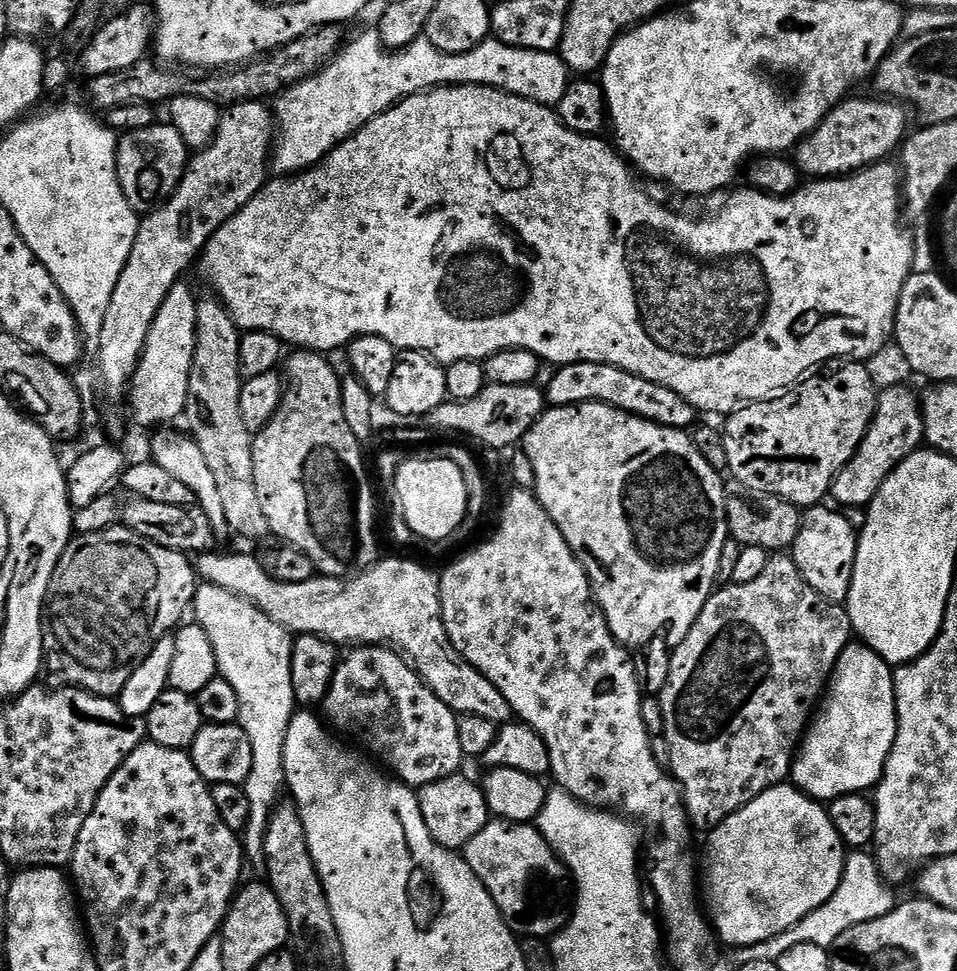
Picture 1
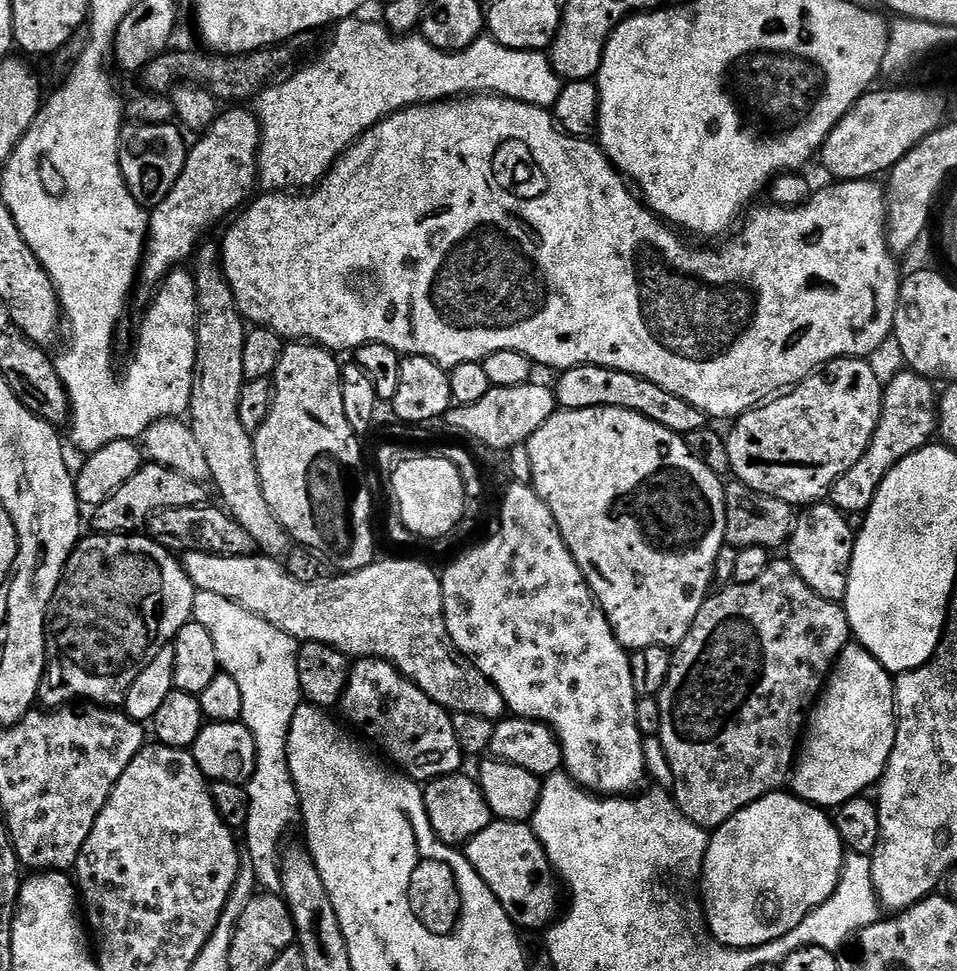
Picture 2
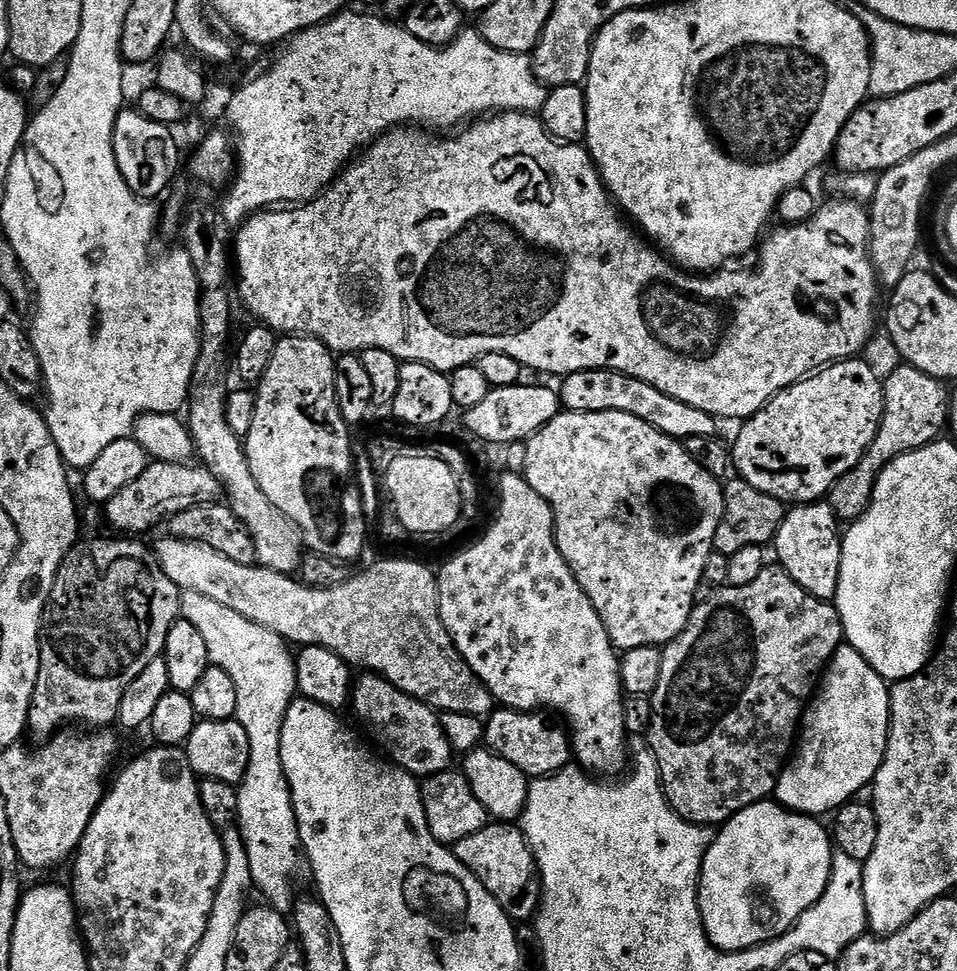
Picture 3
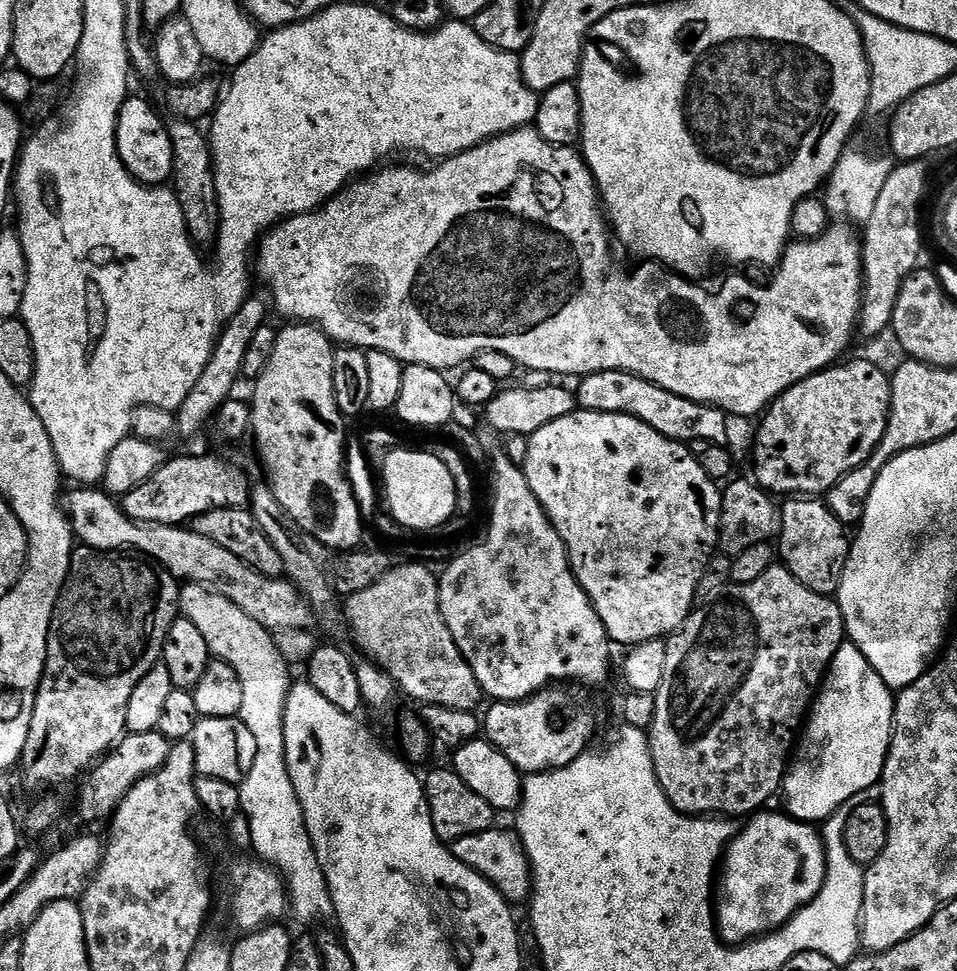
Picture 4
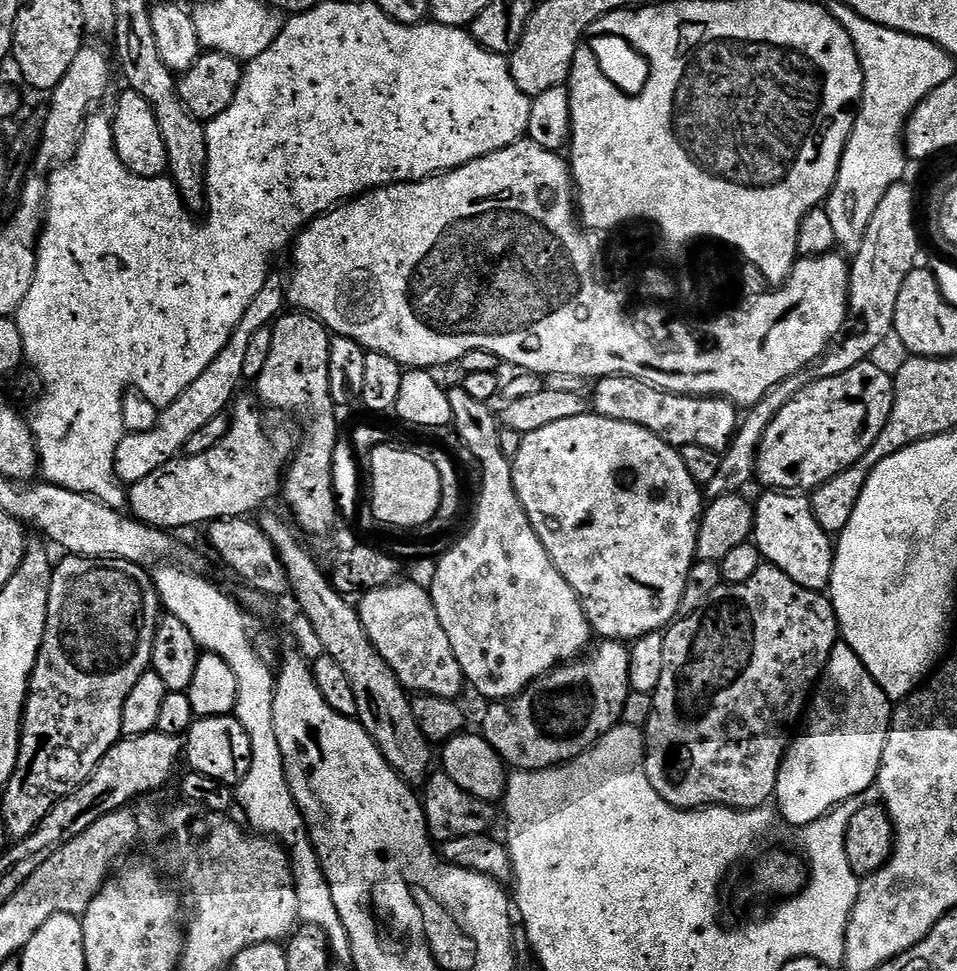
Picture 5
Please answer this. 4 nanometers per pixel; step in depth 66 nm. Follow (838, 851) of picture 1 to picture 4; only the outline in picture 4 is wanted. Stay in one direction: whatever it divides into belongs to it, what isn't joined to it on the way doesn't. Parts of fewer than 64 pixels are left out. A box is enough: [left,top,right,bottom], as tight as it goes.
[714,642,896,946]

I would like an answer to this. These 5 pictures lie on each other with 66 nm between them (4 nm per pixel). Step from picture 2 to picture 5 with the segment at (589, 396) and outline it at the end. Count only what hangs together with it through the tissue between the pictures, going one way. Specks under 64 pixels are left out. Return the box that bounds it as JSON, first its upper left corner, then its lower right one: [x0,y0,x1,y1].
[590,376,738,454]

